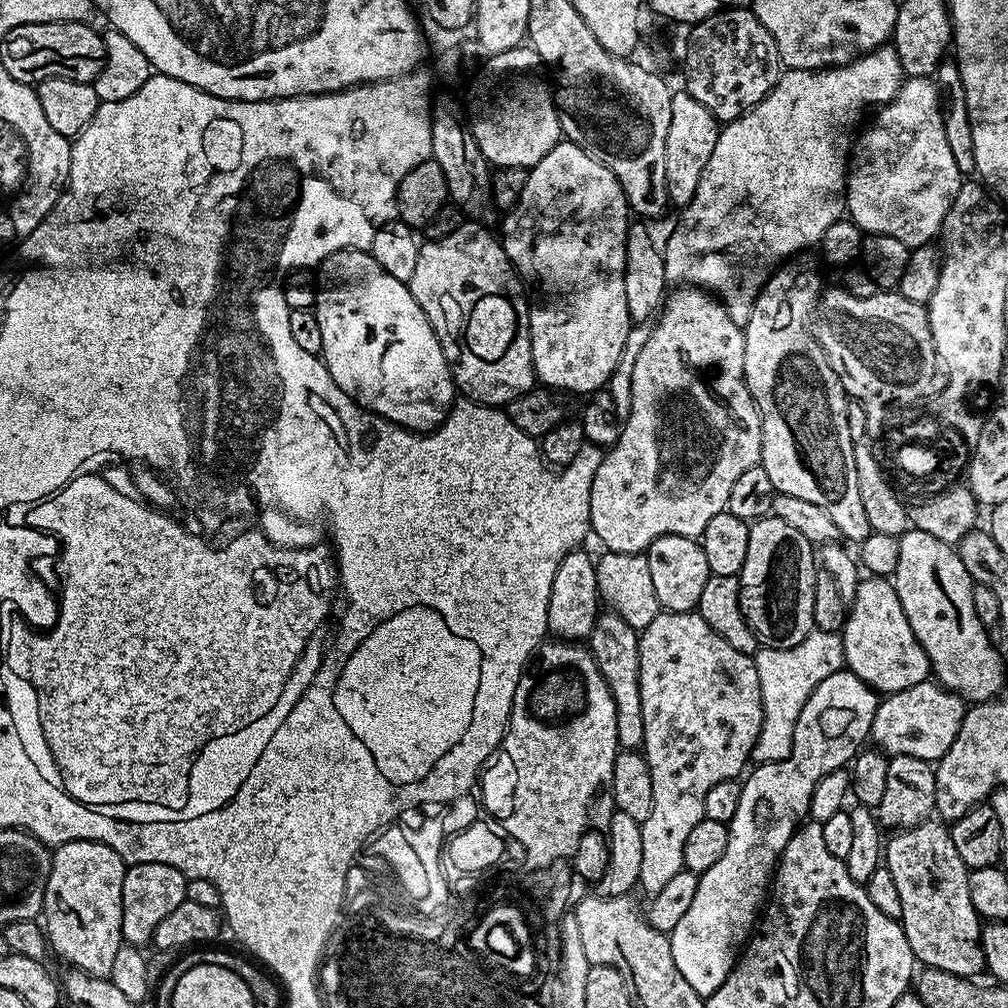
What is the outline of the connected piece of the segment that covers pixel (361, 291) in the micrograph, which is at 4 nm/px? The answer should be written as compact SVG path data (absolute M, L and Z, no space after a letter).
M348 248L345 252L335 252L332 256L328 256L323 264L319 265L318 272L324 275L324 281L319 281L314 311L319 329L322 332L322 359L326 367L328 367L328 373L333 384L337 384L340 391L347 394L356 404L361 404L367 412L385 416L390 422L400 424L403 428L409 428L414 433L427 434L433 428L439 428L444 417L448 415L449 408L452 407L457 399L458 389L452 383L452 369L448 367L446 354L426 318L426 314L418 306L418 302L408 288L407 283L398 278L390 278L390 274L386 274L386 270L382 270L382 266L378 266L378 262L367 251L355 248Z

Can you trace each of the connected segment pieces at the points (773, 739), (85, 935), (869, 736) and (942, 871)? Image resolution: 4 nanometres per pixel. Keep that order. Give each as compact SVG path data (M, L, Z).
M808 632L794 647L786 650L757 649L752 658L762 690L766 713L762 733L754 749L755 763L778 762L791 754L797 718L816 686L841 668L841 649L836 633Z
M71 840L52 852L42 924L48 943L72 968L107 976L122 946L122 882L126 865L116 849L93 840Z
M917 681L908 688L879 697L866 726L861 749L888 761L899 757L933 760L954 740L957 724L965 711L957 699L931 687L930 683Z
M932 826L917 827L905 836L908 837L893 850L887 867L894 878L894 886L898 886L898 894L902 897L898 931L900 937L904 939L909 957L915 963L925 964L934 970L942 970L946 974L965 978L987 977L988 955L984 942L985 935L978 918L974 918L974 910L970 910L966 873L960 867L958 858L954 858L954 850L948 844L948 836Z

